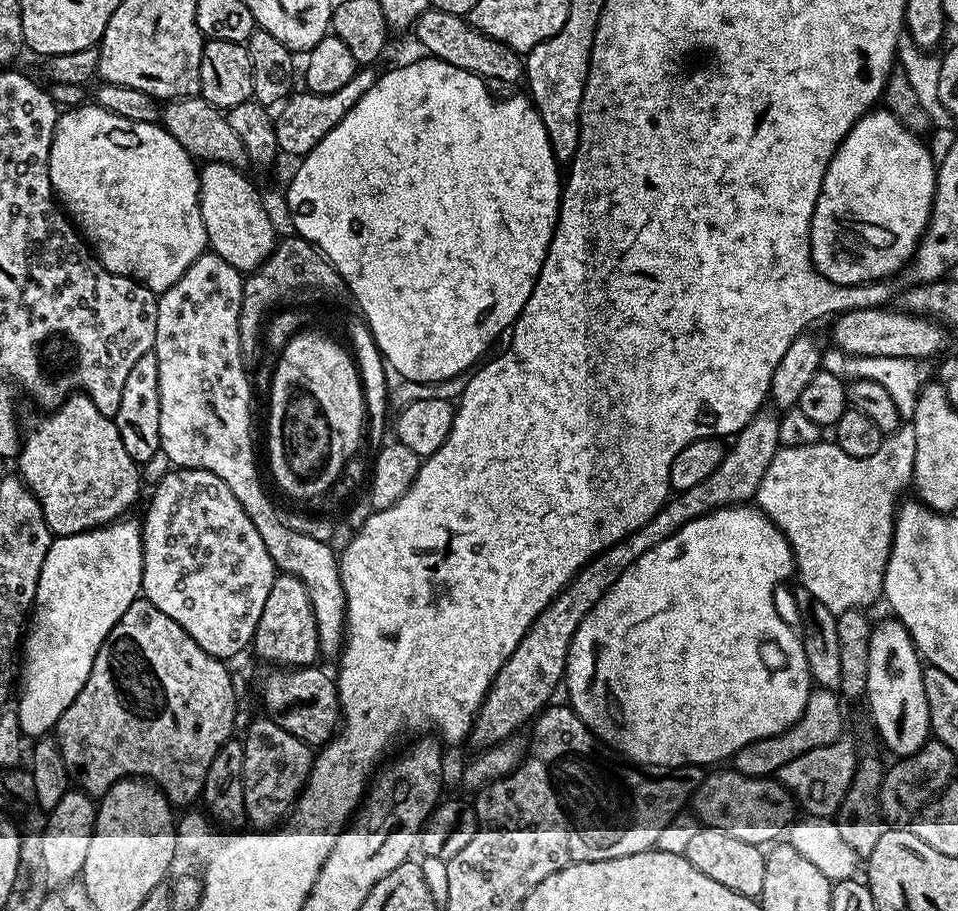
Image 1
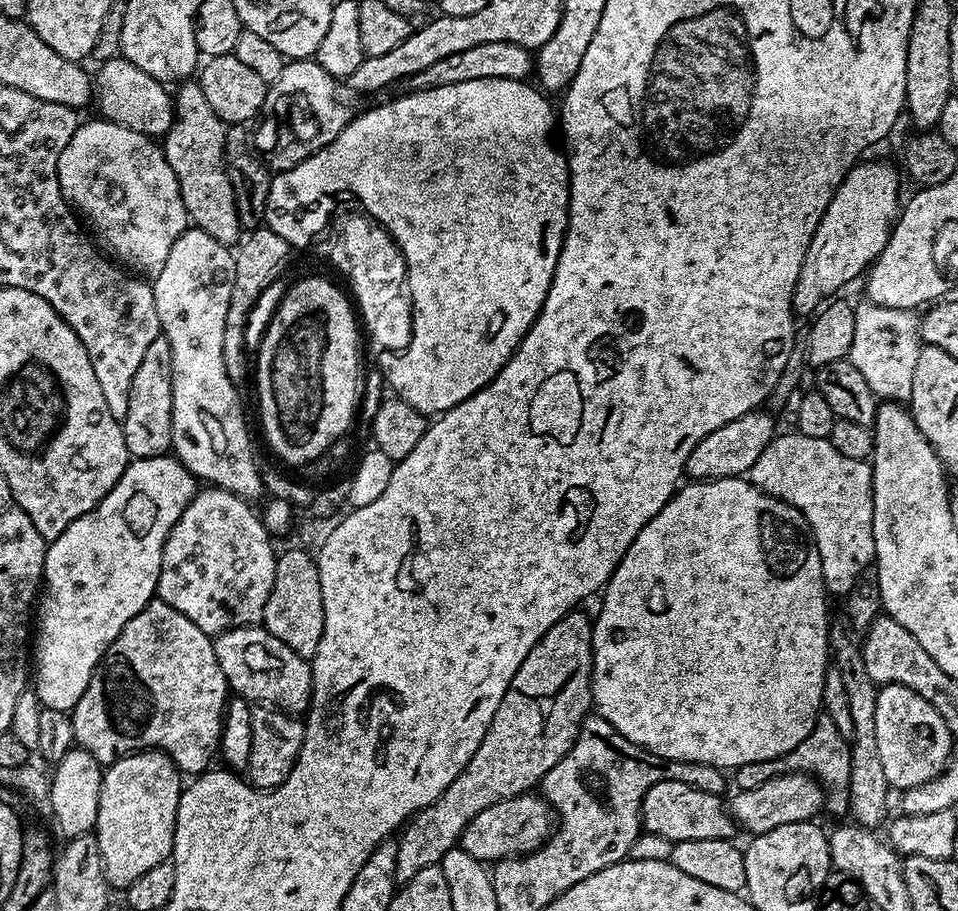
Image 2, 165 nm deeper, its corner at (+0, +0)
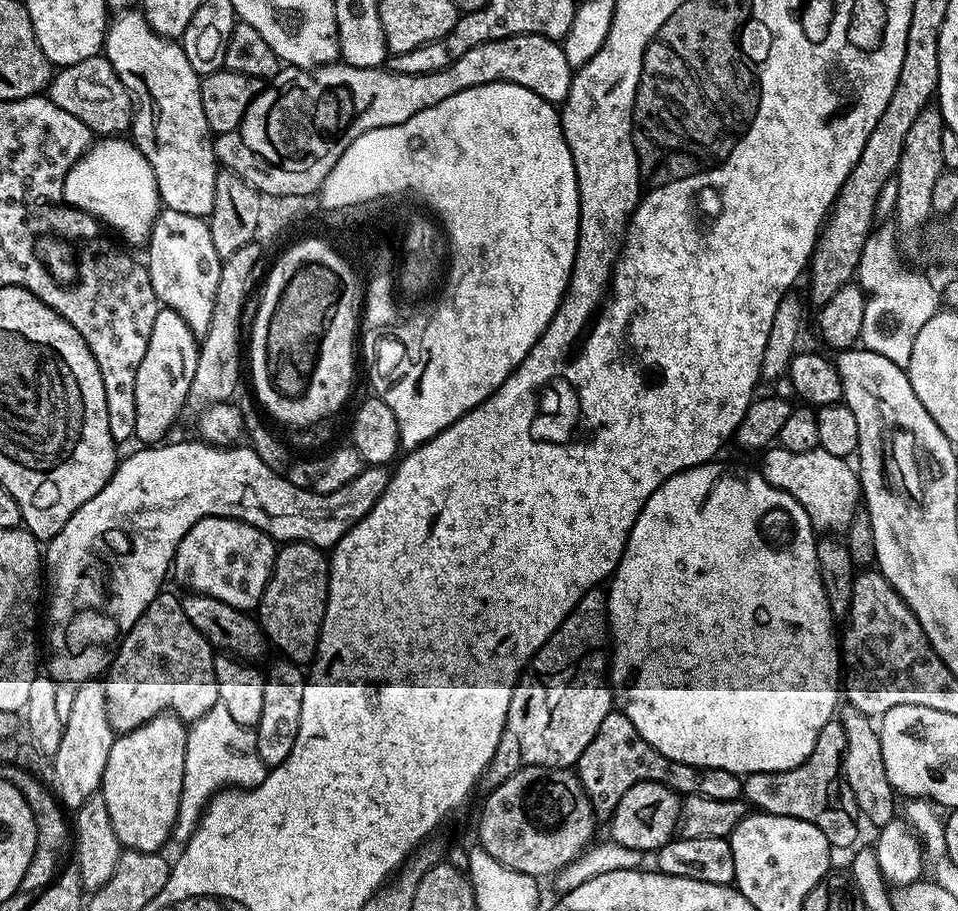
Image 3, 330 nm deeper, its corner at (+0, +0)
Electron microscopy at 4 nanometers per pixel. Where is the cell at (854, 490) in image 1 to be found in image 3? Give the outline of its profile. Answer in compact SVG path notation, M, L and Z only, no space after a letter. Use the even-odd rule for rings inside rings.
M772 446L763 453L764 468L762 475L770 486L781 488L783 492L790 493L806 510L813 529L820 534L840 534L847 529L848 524L854 518L854 514L861 507L862 493L860 491L860 478L855 467L852 468L847 459L834 454L826 454L826 450L815 448L809 452L795 452L779 446Z

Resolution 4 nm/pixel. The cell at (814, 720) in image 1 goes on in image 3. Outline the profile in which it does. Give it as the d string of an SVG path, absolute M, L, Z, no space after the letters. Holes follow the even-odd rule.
M833 718L822 726L814 750L801 764L781 772L749 772L742 780L742 796L753 809L775 816L798 818L810 822L826 834L833 849L851 849L860 836L862 817L854 802L854 793L846 786L842 762L846 754L846 734L839 719Z

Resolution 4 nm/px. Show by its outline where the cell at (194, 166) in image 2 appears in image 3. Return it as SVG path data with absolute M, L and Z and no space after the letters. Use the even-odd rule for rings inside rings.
M129 10L113 15L104 35L102 55L114 66L114 74L122 86L132 95L134 111L130 139L150 162L154 178L158 182L158 194L164 208L178 210L178 214L190 214L207 218L214 206L214 182L218 171L218 161L214 147L213 133L208 130L206 114L202 110L200 93L201 77L196 75L190 58L186 58L183 47L175 39L159 36L144 17L143 11Z

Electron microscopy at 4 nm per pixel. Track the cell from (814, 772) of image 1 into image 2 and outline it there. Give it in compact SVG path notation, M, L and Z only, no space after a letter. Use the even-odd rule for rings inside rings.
M787 772L785 776L770 778L754 790L741 788L733 791L732 800L727 801L733 821L752 836L761 836L778 826L790 826L811 821L825 807L826 793L815 776L806 772ZM744 827L744 828L743 828Z

